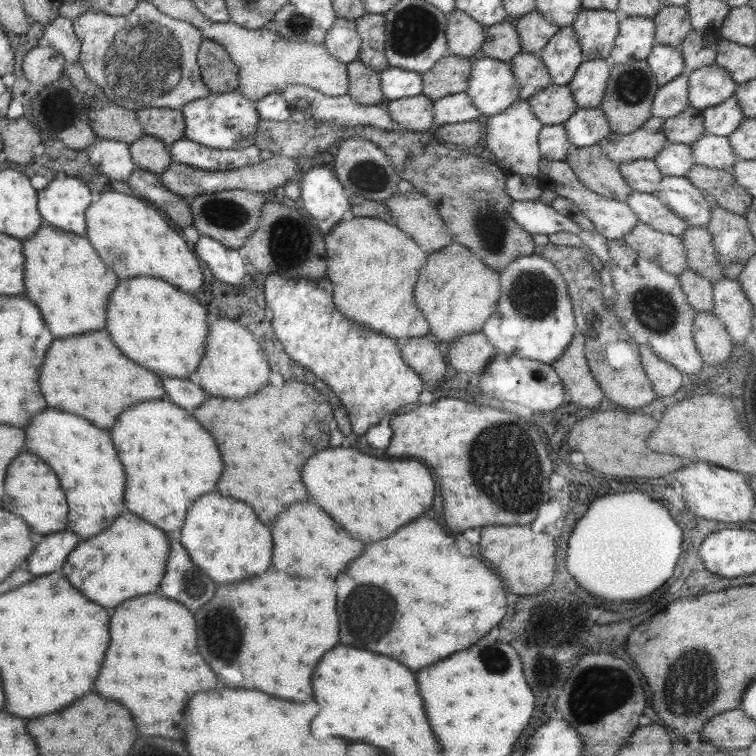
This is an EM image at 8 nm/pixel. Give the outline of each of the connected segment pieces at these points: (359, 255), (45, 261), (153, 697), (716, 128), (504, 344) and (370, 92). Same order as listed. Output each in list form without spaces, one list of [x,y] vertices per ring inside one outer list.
[[[353,217],[337,222],[323,240],[327,250],[327,278],[333,282],[333,304],[345,318],[398,342],[429,335],[427,321],[413,300],[413,284],[427,254],[408,234],[392,222]]]
[[[42,224],[29,238],[21,241],[21,248],[25,258],[25,296],[39,308],[53,338],[69,338],[104,329],[107,296],[117,285],[117,278],[99,260],[86,237]]]
[[[154,593],[126,599],[109,611],[109,648],[105,652],[105,660],[95,680],[95,692],[110,700],[116,700],[125,706],[141,736],[163,736],[179,740],[183,730],[175,728],[183,720],[183,710],[187,700],[199,690],[215,690],[217,678],[207,668],[203,658],[195,648],[195,620],[187,608],[165,597],[157,597]]]
[[[734,94],[722,103],[702,109],[701,115],[703,115],[705,133],[724,137],[733,133],[742,119],[745,118],[741,114]]]
[[[535,253],[509,262],[498,277],[499,299],[480,331],[499,353],[548,365],[555,362],[577,331],[565,280],[549,259]]]
[[[359,60],[345,66],[348,75],[347,95],[359,104],[376,105],[382,97],[379,73],[368,68]]]

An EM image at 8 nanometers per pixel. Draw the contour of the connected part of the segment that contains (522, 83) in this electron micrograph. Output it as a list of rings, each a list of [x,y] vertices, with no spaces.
[[[519,52],[508,63],[513,77],[517,79],[518,98],[522,101],[551,83],[544,64],[533,53]]]

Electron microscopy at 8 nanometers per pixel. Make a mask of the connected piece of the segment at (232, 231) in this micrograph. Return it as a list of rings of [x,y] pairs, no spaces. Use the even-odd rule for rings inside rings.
[[[235,189],[202,194],[188,199],[188,207],[193,218],[192,225],[198,232],[198,236],[207,236],[227,248],[240,250],[245,239],[257,228],[265,202],[270,202],[270,200],[263,200],[261,194],[263,192]]]

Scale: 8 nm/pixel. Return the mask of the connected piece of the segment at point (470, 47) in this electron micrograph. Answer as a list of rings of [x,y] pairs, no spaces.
[[[457,9],[446,15],[446,22],[444,35],[450,54],[470,60],[479,55],[485,28]]]

